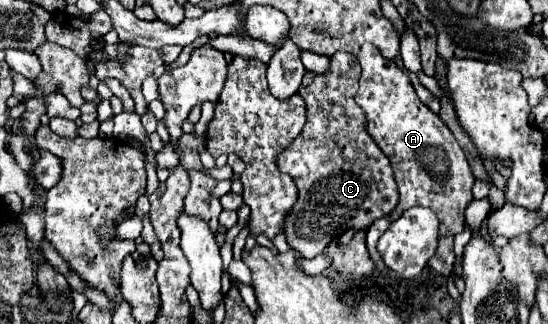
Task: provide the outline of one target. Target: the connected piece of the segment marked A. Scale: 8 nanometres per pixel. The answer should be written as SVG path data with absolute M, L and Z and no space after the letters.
M362 44L358 62L362 66L362 76L356 102L366 112L366 128L370 136L394 168L400 192L398 206L392 214L398 218L406 208L432 208L440 220L440 234L456 236L464 230L464 210L474 200L474 176L462 148L448 126L442 124L440 116L420 102L408 74L404 74L392 60L386 60L374 44Z

